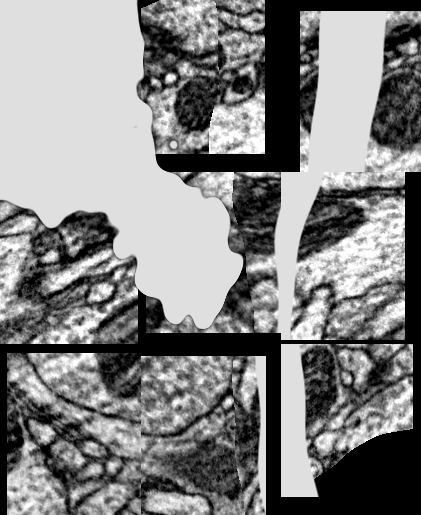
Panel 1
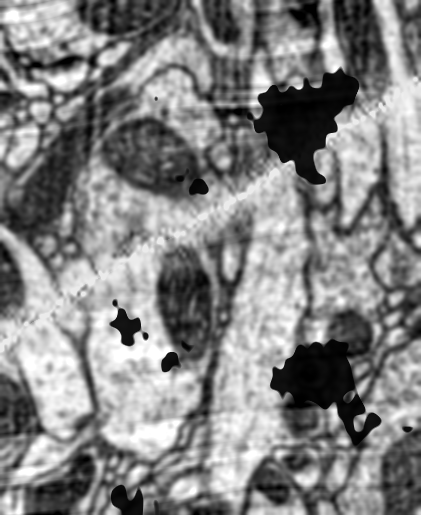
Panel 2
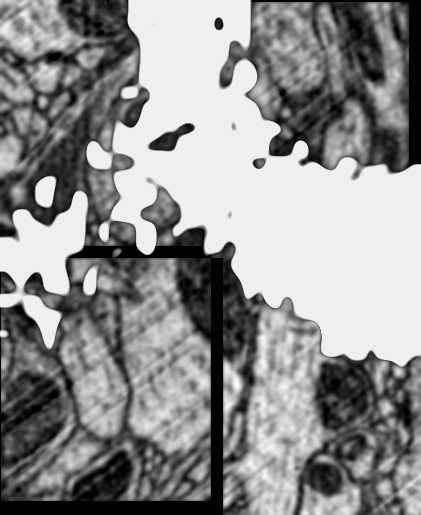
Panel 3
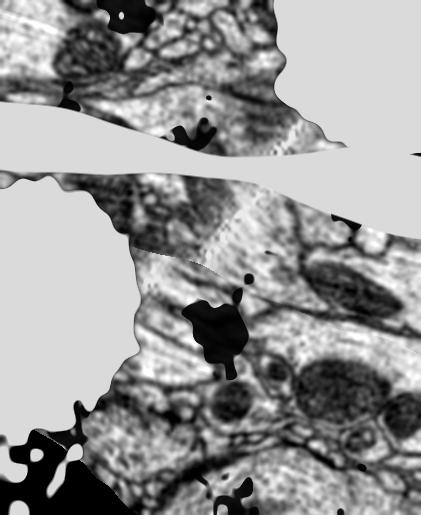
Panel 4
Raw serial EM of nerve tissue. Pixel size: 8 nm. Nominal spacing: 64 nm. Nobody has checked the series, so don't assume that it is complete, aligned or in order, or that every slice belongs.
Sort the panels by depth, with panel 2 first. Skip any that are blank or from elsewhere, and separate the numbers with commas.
2, 3, 1, 4

